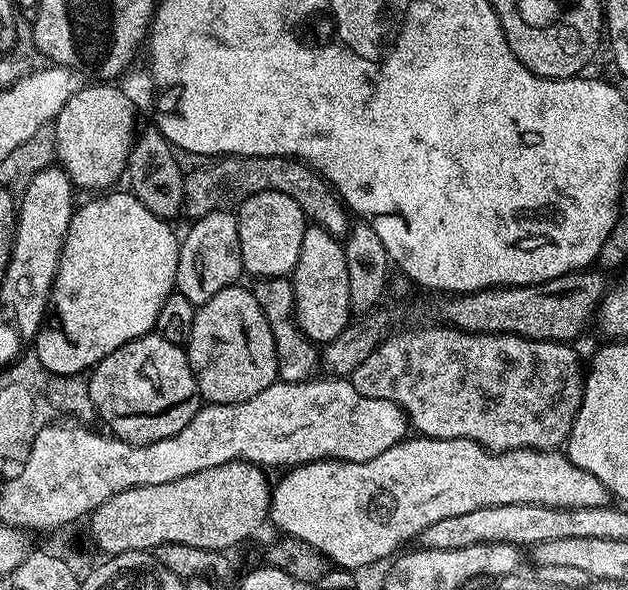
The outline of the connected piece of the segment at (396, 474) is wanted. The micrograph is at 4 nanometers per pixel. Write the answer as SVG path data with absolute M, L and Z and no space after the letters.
M407 437L402 442L392 445L392 449L384 449L380 457L372 457L372 461L363 463L348 463L340 459L319 459L317 463L304 463L297 467L289 468L286 475L277 484L273 484L270 493L270 509L268 512L269 522L279 527L283 536L291 539L299 539L312 549L326 556L327 560L338 569L359 569L374 563L377 559L389 560L408 539L414 540L421 536L422 531L428 525L434 525L436 521L444 521L444 517L460 517L460 513L472 513L472 509L484 509L496 505L512 505L513 503L535 503L545 507L604 507L608 503L606 486L590 473L584 473L576 465L572 465L570 458L561 450L534 451L530 447L521 447L515 451L487 451L476 441L471 439L428 439L425 437Z

